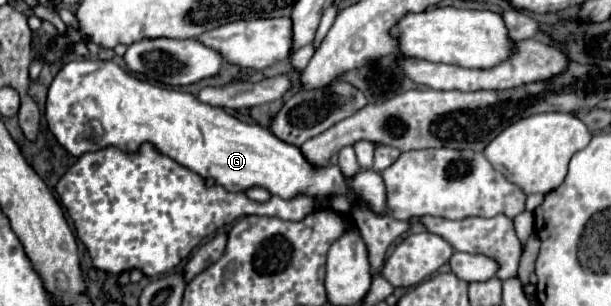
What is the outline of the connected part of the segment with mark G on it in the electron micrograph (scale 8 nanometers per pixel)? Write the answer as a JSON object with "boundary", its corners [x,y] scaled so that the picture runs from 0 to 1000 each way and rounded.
{"boundary":[[[139,190],[110,203],[80,281],[74,386],[87,444],[123,516],[175,477],[221,503],[244,464],[257,497],[267,497],[267,510],[280,510],[280,523],[332,582],[352,582],[352,595],[375,627],[430,608],[466,654],[489,627],[502,641],[558,627],[568,647],[581,627],[614,693],[633,693],[630,608],[620,562],[591,556],[578,588],[561,588],[555,542],[512,549],[486,477],[450,451],[437,418],[401,405],[365,353],[326,333],[309,301],[270,294],[227,261],[188,203]]]}

